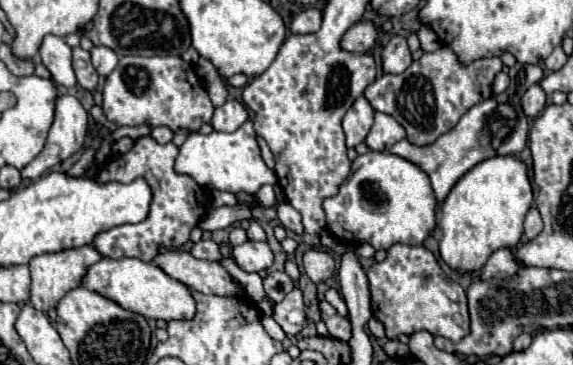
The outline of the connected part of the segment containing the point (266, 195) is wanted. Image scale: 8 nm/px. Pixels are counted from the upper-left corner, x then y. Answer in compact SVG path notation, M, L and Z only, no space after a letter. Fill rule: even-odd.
M262 186L262 188L256 192L256 198L258 198L258 202L260 202L262 206L266 206L266 208L270 208L270 206L276 204L276 196L274 196L272 186Z

